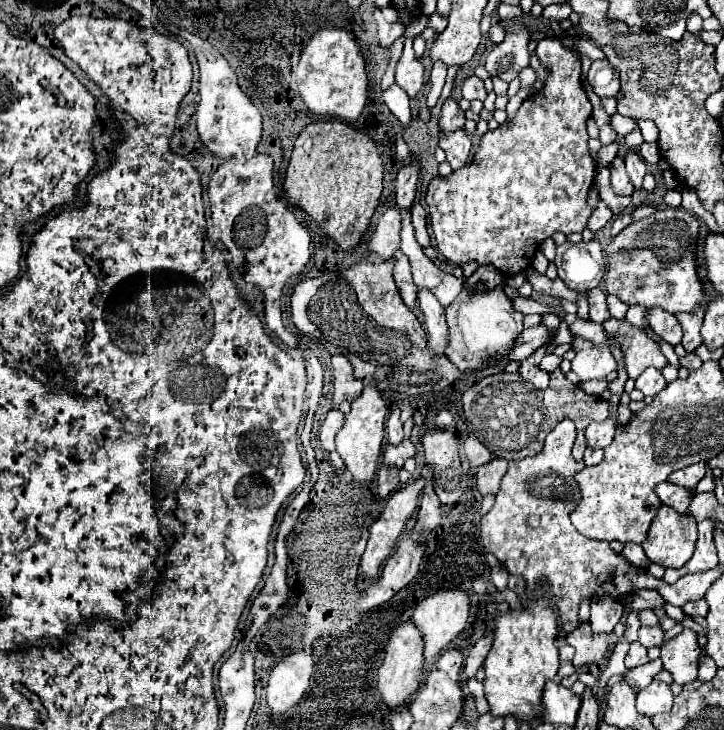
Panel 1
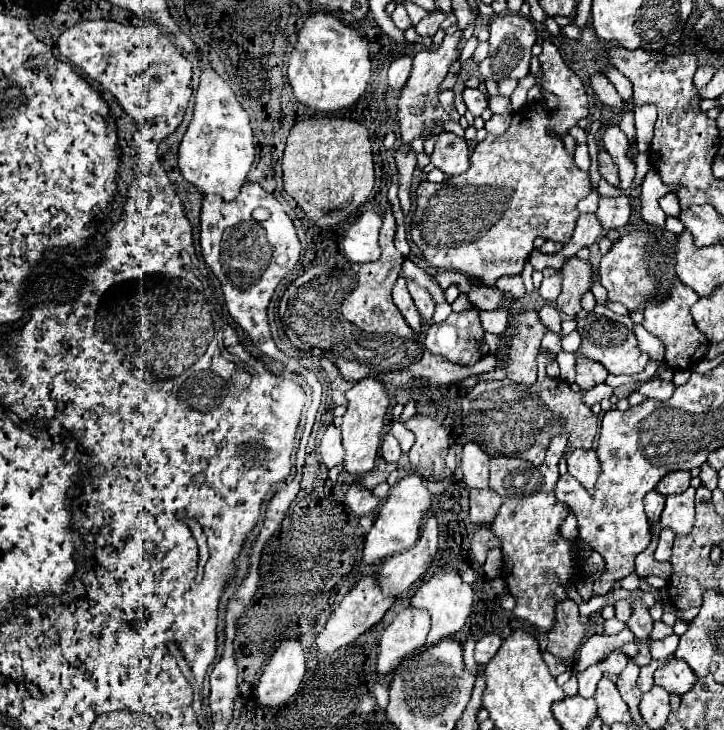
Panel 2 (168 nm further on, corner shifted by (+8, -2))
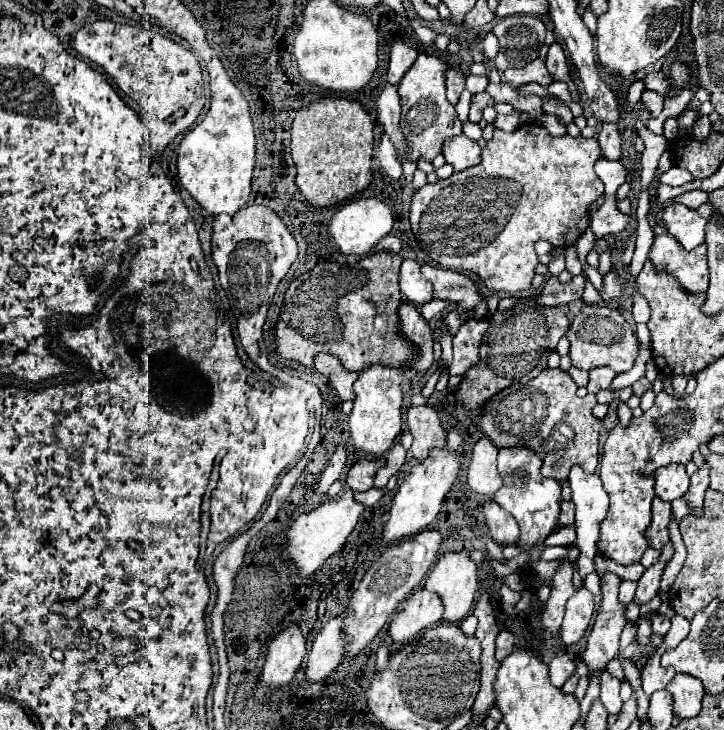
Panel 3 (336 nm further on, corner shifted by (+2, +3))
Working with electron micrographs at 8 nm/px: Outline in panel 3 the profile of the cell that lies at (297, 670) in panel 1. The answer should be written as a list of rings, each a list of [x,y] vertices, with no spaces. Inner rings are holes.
[[[290,626],[284,628],[268,646],[268,654],[266,654],[266,664],[262,670],[262,680],[268,686],[284,686],[288,684],[306,654],[306,640],[300,632],[298,626]]]

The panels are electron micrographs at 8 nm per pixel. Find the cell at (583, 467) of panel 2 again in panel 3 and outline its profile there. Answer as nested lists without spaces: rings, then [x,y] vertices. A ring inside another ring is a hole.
[[[572,468],[570,470],[570,488],[572,488],[572,502],[576,506],[576,540],[574,540],[574,546],[578,548],[578,558],[576,558],[576,568],[578,568],[578,574],[582,578],[582,582],[586,580],[588,574],[596,572],[596,566],[594,566],[594,558],[598,554],[598,548],[596,548],[596,542],[600,540],[600,524],[602,520],[606,518],[606,512],[608,512],[608,492],[604,490],[600,478],[594,474],[594,476],[586,476],[586,472],[582,472],[582,468]]]

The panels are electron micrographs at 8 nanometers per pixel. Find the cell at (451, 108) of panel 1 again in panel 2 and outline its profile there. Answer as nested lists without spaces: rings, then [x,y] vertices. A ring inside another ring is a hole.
[[[446,89],[446,91],[442,91],[440,95],[438,95],[438,99],[440,99],[440,105],[442,105],[442,109],[450,115],[450,119],[452,121],[458,121],[458,111],[456,111],[456,107],[454,107],[454,93],[452,93],[452,89]]]

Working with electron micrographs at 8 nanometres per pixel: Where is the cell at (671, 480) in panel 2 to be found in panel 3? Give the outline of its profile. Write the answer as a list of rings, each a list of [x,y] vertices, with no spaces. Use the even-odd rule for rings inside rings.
[[[682,464],[664,466],[654,472],[654,490],[656,490],[656,496],[664,502],[682,498],[688,492],[688,482],[690,478]]]

